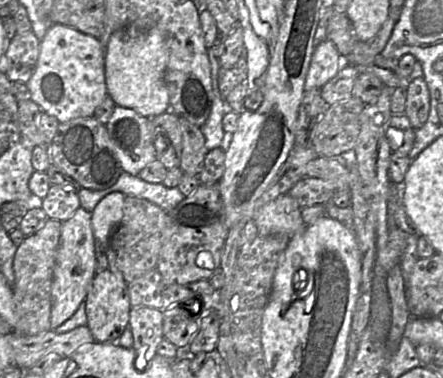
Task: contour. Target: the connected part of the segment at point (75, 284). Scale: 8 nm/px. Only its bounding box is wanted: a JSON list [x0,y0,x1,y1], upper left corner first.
[51,207,96,330]

